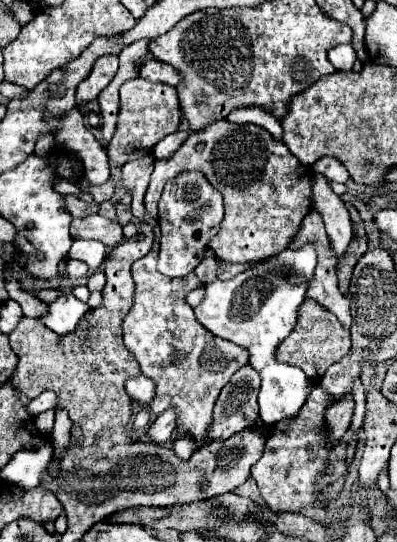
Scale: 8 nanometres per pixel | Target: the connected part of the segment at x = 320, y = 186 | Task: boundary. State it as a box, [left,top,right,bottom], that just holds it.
[311,174,353,256]

